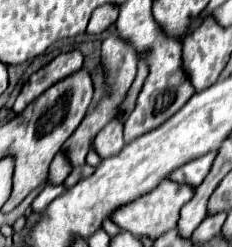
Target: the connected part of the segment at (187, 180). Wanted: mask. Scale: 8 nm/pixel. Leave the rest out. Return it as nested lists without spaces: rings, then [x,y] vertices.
[[[208,152],[208,154],[200,156],[200,158],[196,158],[196,160],[192,160],[190,164],[184,164],[178,170],[174,170],[170,174],[170,180],[178,182],[178,184],[190,184],[190,186],[196,188],[196,186],[202,184],[202,180],[210,172],[214,158],[216,158],[216,152]]]

